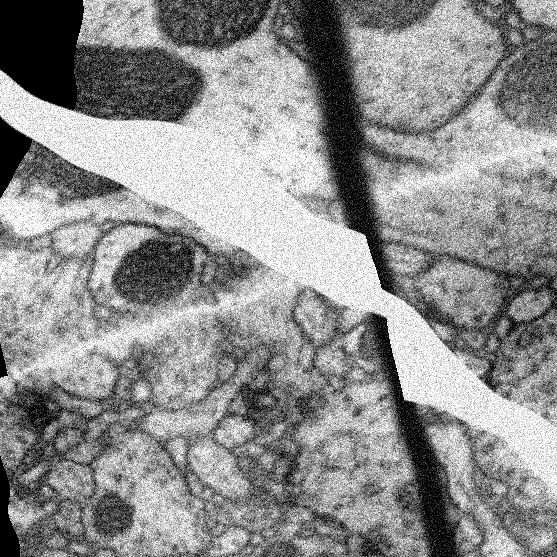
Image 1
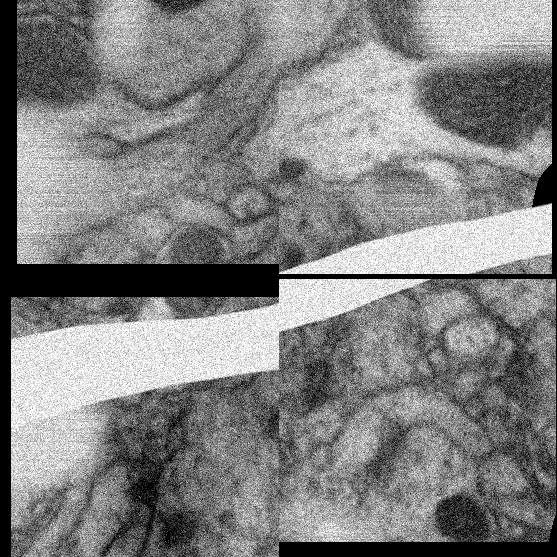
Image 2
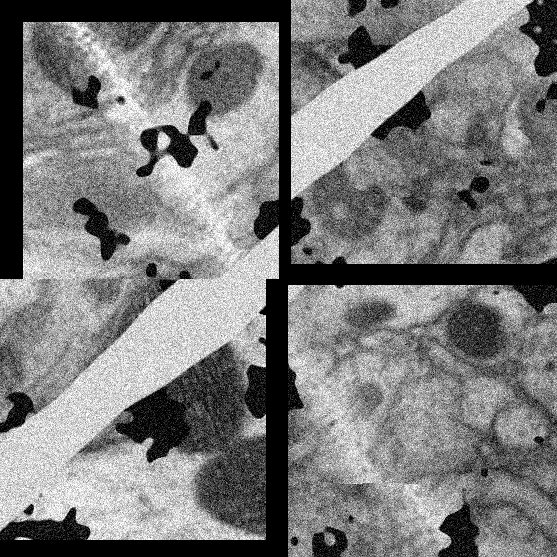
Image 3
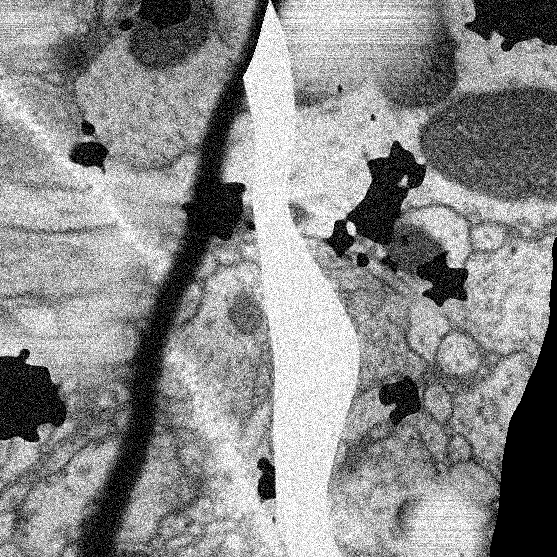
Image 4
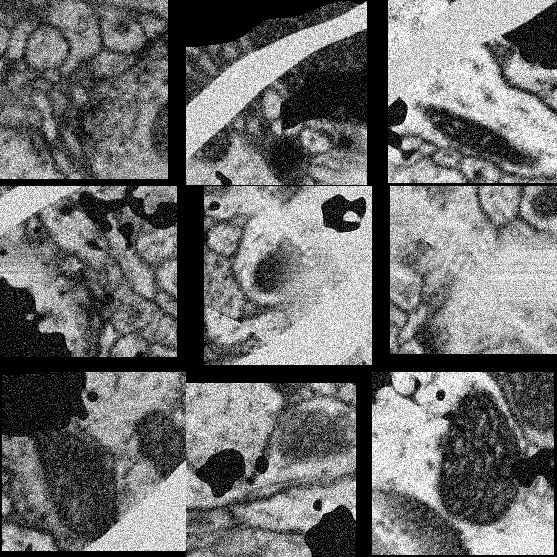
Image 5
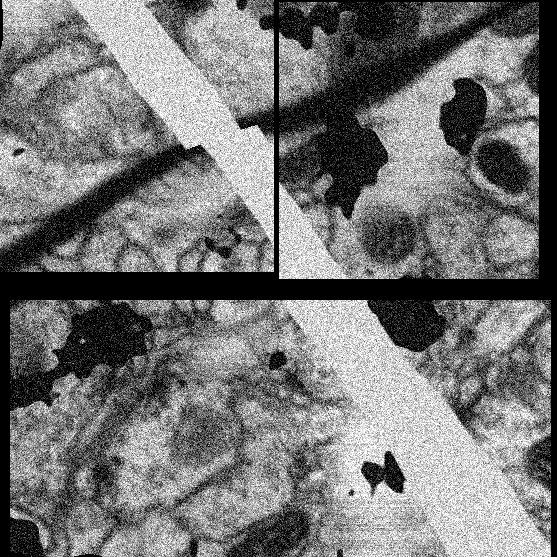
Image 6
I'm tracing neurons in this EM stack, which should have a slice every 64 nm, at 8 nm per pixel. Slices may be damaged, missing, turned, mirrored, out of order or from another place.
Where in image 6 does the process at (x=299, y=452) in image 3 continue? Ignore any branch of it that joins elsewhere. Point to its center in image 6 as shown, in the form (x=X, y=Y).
(x=264, y=336)

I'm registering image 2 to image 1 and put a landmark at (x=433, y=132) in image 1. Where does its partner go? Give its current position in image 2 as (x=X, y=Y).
(x=150, y=109)

